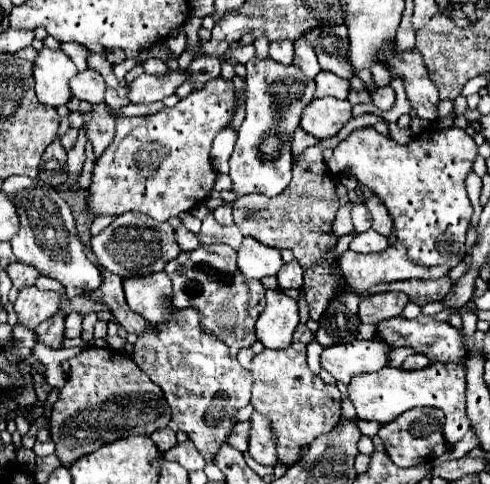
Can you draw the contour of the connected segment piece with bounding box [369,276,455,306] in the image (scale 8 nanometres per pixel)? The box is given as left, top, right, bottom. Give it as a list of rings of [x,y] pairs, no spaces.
[[[449,276],[437,278],[437,280],[405,280],[405,282],[373,286],[373,290],[369,290],[369,294],[385,292],[385,290],[399,290],[399,292],[405,292],[409,296],[409,300],[415,302],[417,306],[425,306],[427,302],[437,302],[437,300],[445,298],[445,294],[453,288],[453,282],[455,280],[451,280]]]

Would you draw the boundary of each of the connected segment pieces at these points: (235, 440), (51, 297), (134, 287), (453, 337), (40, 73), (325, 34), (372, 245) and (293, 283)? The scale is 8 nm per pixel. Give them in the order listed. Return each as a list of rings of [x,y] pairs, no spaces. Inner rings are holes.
[[[249,420],[247,422],[237,422],[233,432],[227,438],[227,444],[237,448],[239,452],[245,452],[249,446]]]
[[[35,286],[19,292],[15,300],[15,312],[19,322],[27,328],[39,326],[43,320],[51,318],[59,310],[59,294],[57,292],[41,292]]]
[[[165,272],[133,276],[123,280],[127,304],[133,312],[141,314],[151,324],[163,324],[175,312],[173,308],[173,286]]]
[[[419,314],[415,320],[407,320],[403,316],[389,318],[377,324],[377,334],[381,336],[385,344],[393,348],[395,346],[413,348],[415,352],[421,352],[423,356],[427,356],[431,362],[461,362],[463,364],[467,360],[467,348],[465,348],[461,332],[447,322],[437,322],[433,316]]]
[[[39,50],[39,58],[33,66],[35,92],[41,104],[45,106],[67,106],[73,98],[69,90],[69,80],[77,76],[73,60],[61,50]]]
[[[317,26],[309,30],[309,34],[301,34],[301,40],[313,44],[323,70],[329,70],[345,80],[353,76],[353,68],[347,62],[347,26]]]
[[[367,230],[367,232],[361,232],[361,234],[357,234],[355,238],[353,238],[353,242],[349,244],[349,248],[351,250],[355,250],[355,252],[381,252],[381,250],[385,250],[389,246],[389,242],[387,242],[387,238],[385,236],[381,236],[379,232],[375,232],[375,230]]]
[[[297,260],[285,264],[285,266],[279,270],[277,280],[279,280],[281,290],[301,288],[301,286],[303,286],[303,270],[301,270],[301,264],[299,264]]]

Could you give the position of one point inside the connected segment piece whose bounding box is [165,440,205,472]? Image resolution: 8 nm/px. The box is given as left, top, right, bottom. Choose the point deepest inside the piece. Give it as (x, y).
(186, 454)

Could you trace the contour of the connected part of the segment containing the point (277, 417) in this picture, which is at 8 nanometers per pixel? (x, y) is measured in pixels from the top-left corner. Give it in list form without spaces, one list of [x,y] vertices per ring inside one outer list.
[[[299,324],[289,348],[275,350],[269,362],[267,362],[267,350],[263,350],[253,358],[249,368],[253,376],[251,404],[259,414],[267,416],[273,422],[273,428],[277,434],[277,454],[279,454],[279,460],[287,464],[295,464],[301,452],[301,446],[311,444],[321,434],[327,434],[329,430],[333,430],[341,416],[341,394],[337,386],[325,384],[307,366],[305,348],[311,340],[315,340],[315,334],[309,332],[305,324]]]

